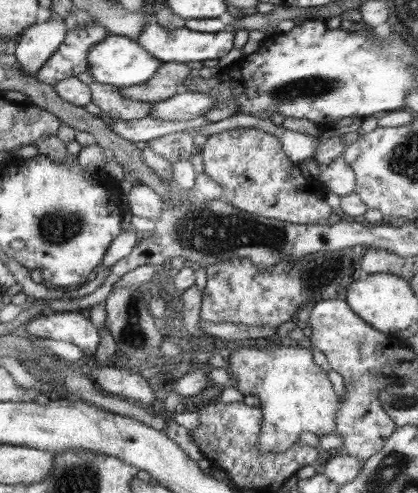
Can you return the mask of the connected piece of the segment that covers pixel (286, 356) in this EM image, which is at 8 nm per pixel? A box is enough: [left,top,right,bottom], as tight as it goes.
[226,344,341,454]

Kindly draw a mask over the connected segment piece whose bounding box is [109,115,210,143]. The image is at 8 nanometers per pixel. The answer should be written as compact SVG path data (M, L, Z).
M146 116L141 119L120 120L113 119L109 127L118 136L128 142L148 142L173 132L186 132L202 125L207 125L203 116L194 117L192 120L162 120L155 116Z

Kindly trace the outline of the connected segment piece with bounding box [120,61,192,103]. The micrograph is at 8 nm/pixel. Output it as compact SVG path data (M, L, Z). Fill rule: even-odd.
M165 62L161 65L161 70L149 82L144 85L120 87L120 91L122 91L124 99L146 103L162 102L182 91L186 75L190 73L191 69L186 63Z

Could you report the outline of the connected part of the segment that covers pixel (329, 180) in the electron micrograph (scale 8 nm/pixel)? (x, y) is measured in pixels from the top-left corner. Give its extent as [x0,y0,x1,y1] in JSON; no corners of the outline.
[318,155,355,197]

